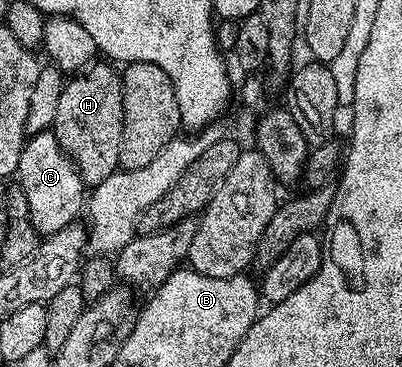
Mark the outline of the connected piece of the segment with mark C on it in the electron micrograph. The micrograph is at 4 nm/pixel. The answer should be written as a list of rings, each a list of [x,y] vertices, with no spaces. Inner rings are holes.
[[[54,131],[36,132],[21,150],[21,162],[17,183],[25,190],[27,213],[40,237],[52,236],[57,230],[76,223],[85,208],[85,185],[75,169],[75,163],[67,157]]]

